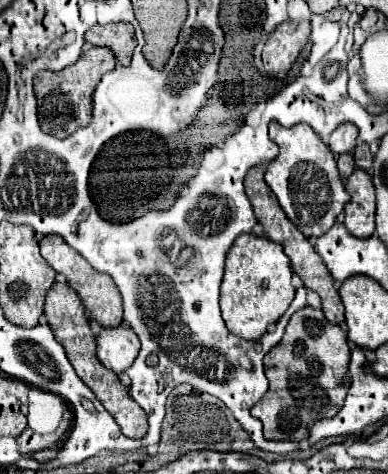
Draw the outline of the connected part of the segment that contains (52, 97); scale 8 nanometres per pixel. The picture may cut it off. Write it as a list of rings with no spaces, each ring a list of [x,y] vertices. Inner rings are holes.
[[[91,48],[73,66],[57,72],[57,74],[39,72],[33,80],[33,88],[35,88],[35,98],[37,98],[37,114],[39,114],[41,130],[45,132],[45,128],[49,128],[47,134],[55,136],[53,132],[57,132],[57,138],[67,138],[77,128],[87,126],[91,122],[93,90],[99,84],[101,76],[113,68],[115,68],[113,52],[109,52],[107,48]],[[47,124],[51,124],[51,126],[47,126]]]

